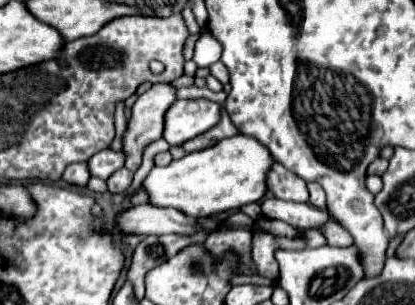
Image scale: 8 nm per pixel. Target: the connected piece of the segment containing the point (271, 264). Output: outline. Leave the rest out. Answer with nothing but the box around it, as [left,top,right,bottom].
[251,228,305,280]

